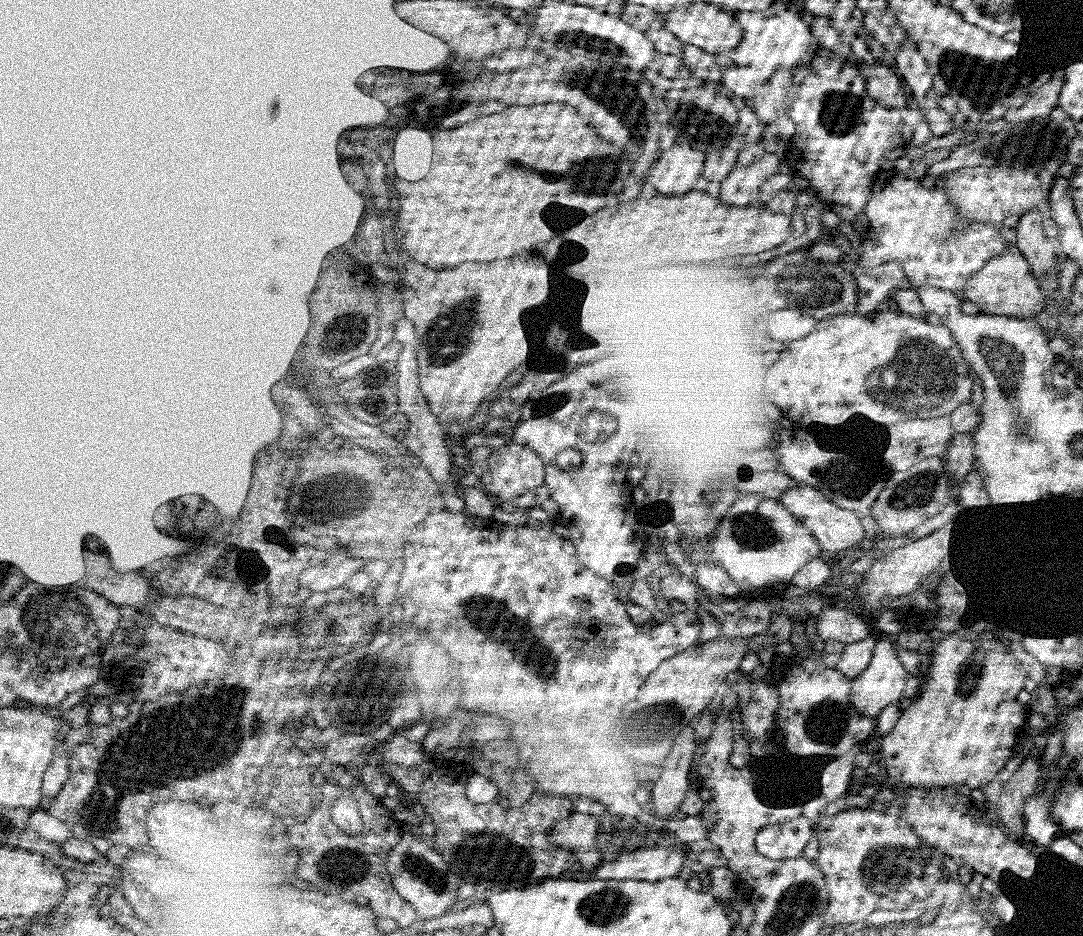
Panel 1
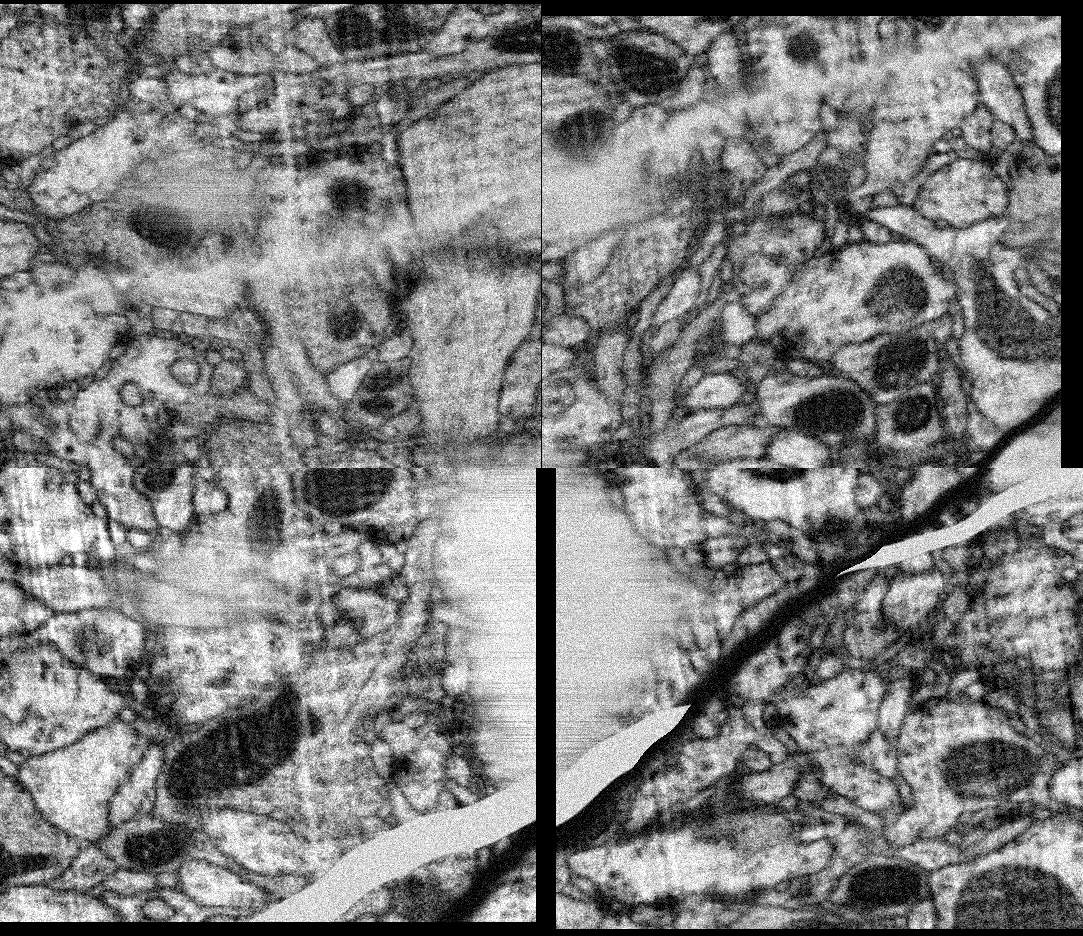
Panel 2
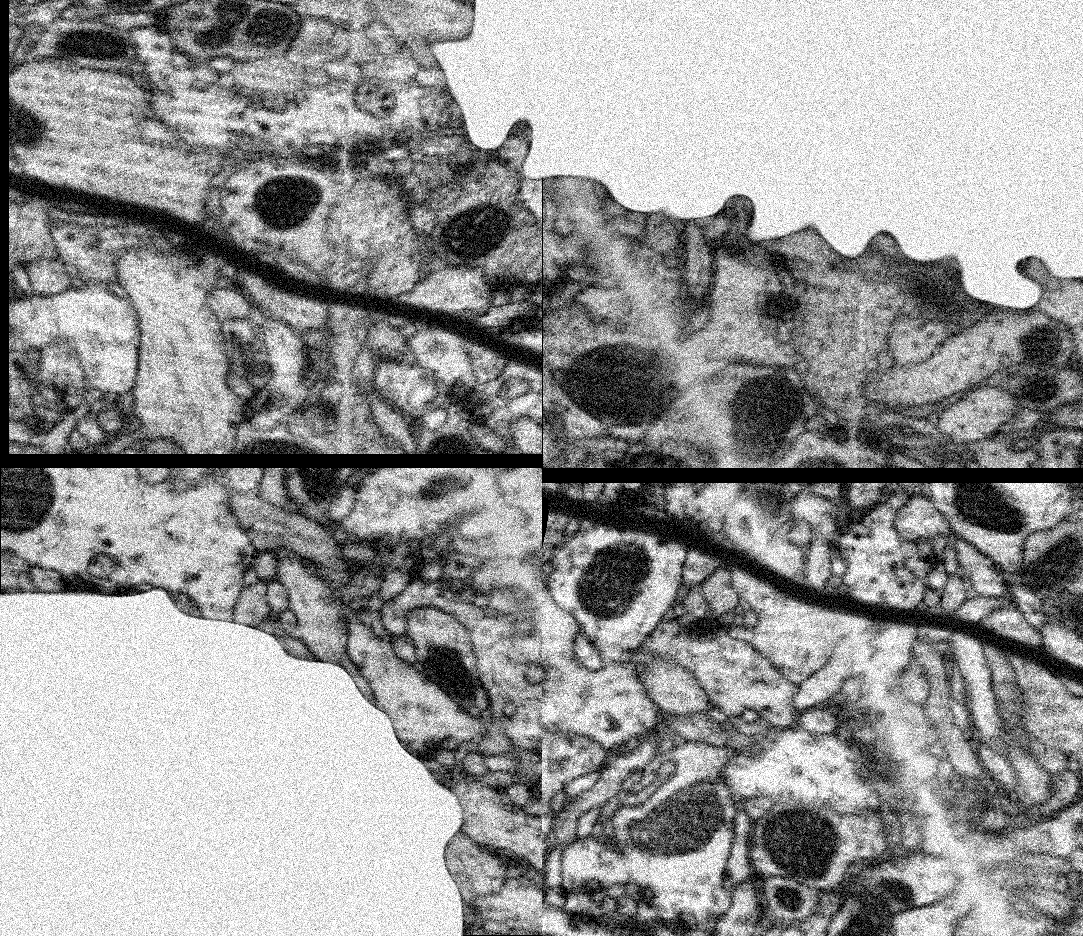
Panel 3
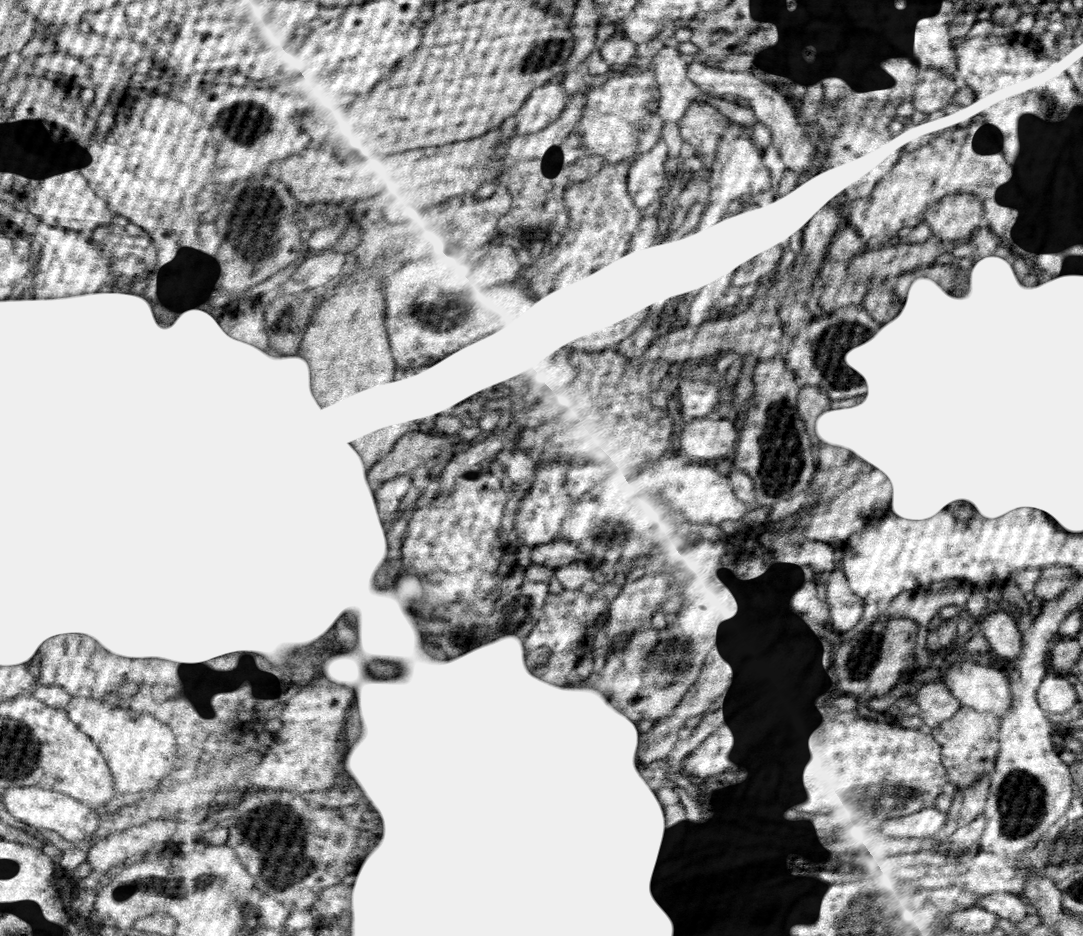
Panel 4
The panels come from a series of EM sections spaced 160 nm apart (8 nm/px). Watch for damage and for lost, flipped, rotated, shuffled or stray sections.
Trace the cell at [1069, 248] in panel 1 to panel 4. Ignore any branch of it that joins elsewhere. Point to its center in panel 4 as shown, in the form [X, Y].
[920, 32]

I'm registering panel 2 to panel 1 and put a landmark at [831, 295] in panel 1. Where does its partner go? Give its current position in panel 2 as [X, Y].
[793, 232]

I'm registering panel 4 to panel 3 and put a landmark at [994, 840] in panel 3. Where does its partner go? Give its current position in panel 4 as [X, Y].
[640, 375]

